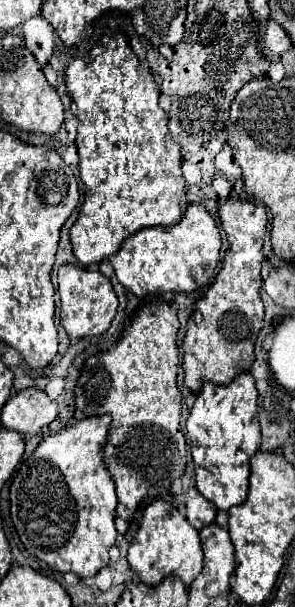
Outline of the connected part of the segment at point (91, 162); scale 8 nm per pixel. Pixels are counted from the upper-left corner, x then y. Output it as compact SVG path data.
M105 32L99 40L99 44L93 48L95 50L103 48L103 58L83 58L83 66L69 66L69 70L65 70L65 84L69 90L69 96L73 98L73 102L77 104L77 118L79 118L79 126L77 126L77 150L79 150L79 174L81 180L85 184L83 190L83 206L81 206L81 214L77 218L77 222L71 226L71 244L73 244L73 254L79 258L79 262L83 266L91 266L95 262L101 262L105 258L109 258L109 254L115 254L115 250L119 250L121 242L135 234L141 228L149 228L149 226L173 226L181 220L183 216L183 208L185 208L185 180L183 180L181 171L181 152L179 152L179 144L173 142L173 138L169 136L169 128L167 128L167 114L163 112L163 108L159 106L159 84L155 82L153 74L149 70L145 70L137 58L137 54L133 52L133 48L127 42L125 34L115 34L115 32Z

